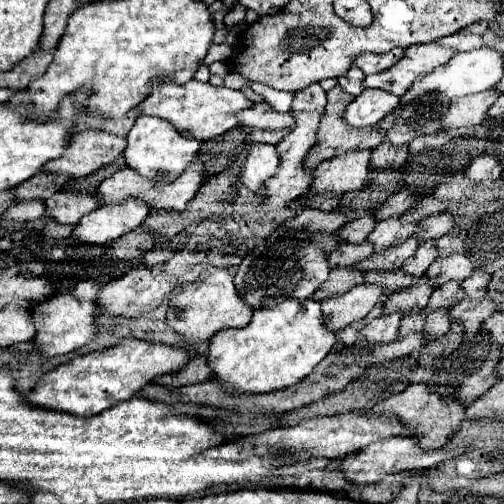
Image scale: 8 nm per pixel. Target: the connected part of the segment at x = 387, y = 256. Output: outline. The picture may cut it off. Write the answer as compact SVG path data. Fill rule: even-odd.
M409 237L405 243L397 245L397 247L389 247L383 253L373 253L367 259L363 259L357 269L361 271L373 271L373 269L399 269L407 257L411 257L415 253L415 249L419 247L417 237Z

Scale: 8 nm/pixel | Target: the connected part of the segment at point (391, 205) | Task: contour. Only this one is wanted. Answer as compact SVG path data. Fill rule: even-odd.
M403 189L403 191L391 195L391 197L375 211L375 217L377 217L379 221L383 221L383 219L387 219L387 217L391 217L391 215L403 215L415 201L417 201L417 195L415 195L415 193L409 193L407 189Z

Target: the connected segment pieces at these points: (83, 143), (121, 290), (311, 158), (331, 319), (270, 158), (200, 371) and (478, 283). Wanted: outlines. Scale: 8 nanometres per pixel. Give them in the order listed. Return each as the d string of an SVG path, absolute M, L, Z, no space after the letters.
M79 131L71 139L69 149L59 159L49 161L43 169L51 173L69 173L71 177L83 177L101 169L103 165L113 163L125 151L125 145L127 137L119 137L109 131Z
M137 267L137 269L131 269L127 275L115 279L115 281L109 281L101 289L101 295L97 297L97 301L99 301L99 305L105 313L125 315L125 317L139 317L139 315L155 309L157 305L161 305L161 301L165 299L165 295L169 295L173 291L177 281L179 279L175 275L169 275L163 269Z
M337 85L327 93L327 109L325 115L321 117L319 123L319 131L317 131L317 145L309 151L305 165L307 167L317 167L317 163L321 163L323 159L333 159L339 157L351 149L375 149L377 145L383 143L383 139L387 137L385 129L379 127L369 127L369 129L353 129L345 123L345 107L347 107L347 93Z
M363 283L349 289L343 295L329 297L321 301L321 309L325 315L325 323L329 329L339 331L353 321L367 317L367 313L381 301L387 299L387 289L379 283Z
M255 143L247 155L245 167L239 173L239 181L253 193L263 195L265 193L265 181L273 177L277 171L279 153L275 145L263 145Z
M195 357L183 369L179 369L177 373L159 377L157 383L169 385L169 387L181 387L181 385L193 385L197 381L201 383L201 381L209 381L209 379L213 379L209 363L205 361L205 357Z
M475 269L475 271L471 273L471 277L467 277L467 279L461 283L461 287L465 289L465 295L467 295L467 297L475 297L475 299L485 297L485 289L487 289L487 285L489 285L489 277L491 277L491 275L487 275L485 271Z

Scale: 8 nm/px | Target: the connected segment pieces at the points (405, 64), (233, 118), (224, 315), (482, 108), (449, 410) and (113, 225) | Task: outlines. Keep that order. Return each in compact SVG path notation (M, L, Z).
M435 43L411 45L407 47L403 59L397 65L393 65L393 69L387 69L385 73L369 75L365 79L365 87L377 87L401 97L411 89L417 77L431 73L439 65L445 65L455 53L457 53L455 49Z
M191 79L185 85L177 85L171 81L155 85L151 89L151 93L147 95L147 99L139 105L139 113L163 117L163 119L171 121L181 133L207 141L207 139L215 139L215 137L223 135L225 131L229 131L233 127L239 127L237 113L247 107L251 107L251 103L247 101L243 91L235 91L225 85L215 87L209 81L201 83L197 79Z
M207 267L195 283L183 285L181 293L171 299L167 321L169 325L189 337L191 341L207 341L213 337L213 333L227 329L227 327L245 327L251 321L253 307L241 301L237 295L237 289L233 285L233 273L229 269L219 267Z
M487 89L485 93L473 93L469 97L461 97L451 103L449 111L443 117L443 127L465 127L483 123L487 117L487 109L495 103L501 93L497 89Z
M413 383L405 391L391 395L389 399L373 407L375 413L395 415L403 423L407 423L411 429L415 429L415 437L419 437L423 447L441 447L447 441L451 441L453 433L459 429L459 425L465 419L465 409L467 405L461 405L461 401L449 401L441 397L439 393L435 393L433 389L429 389L429 385L425 383Z
M127 197L123 203L101 205L77 223L73 235L81 243L111 243L145 221L151 209L145 209L143 203L145 201L137 201L137 197Z

